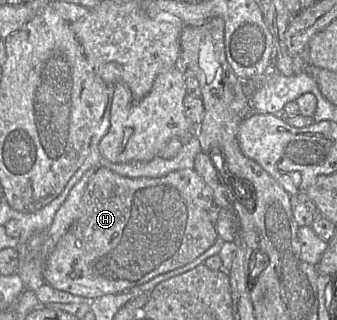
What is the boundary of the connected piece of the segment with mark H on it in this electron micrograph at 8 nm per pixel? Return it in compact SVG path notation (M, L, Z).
M99 167L84 191L81 217L45 261L45 282L57 290L94 299L125 292L182 267L218 238L209 217L213 204L211 188L194 168L158 178L130 178Z

